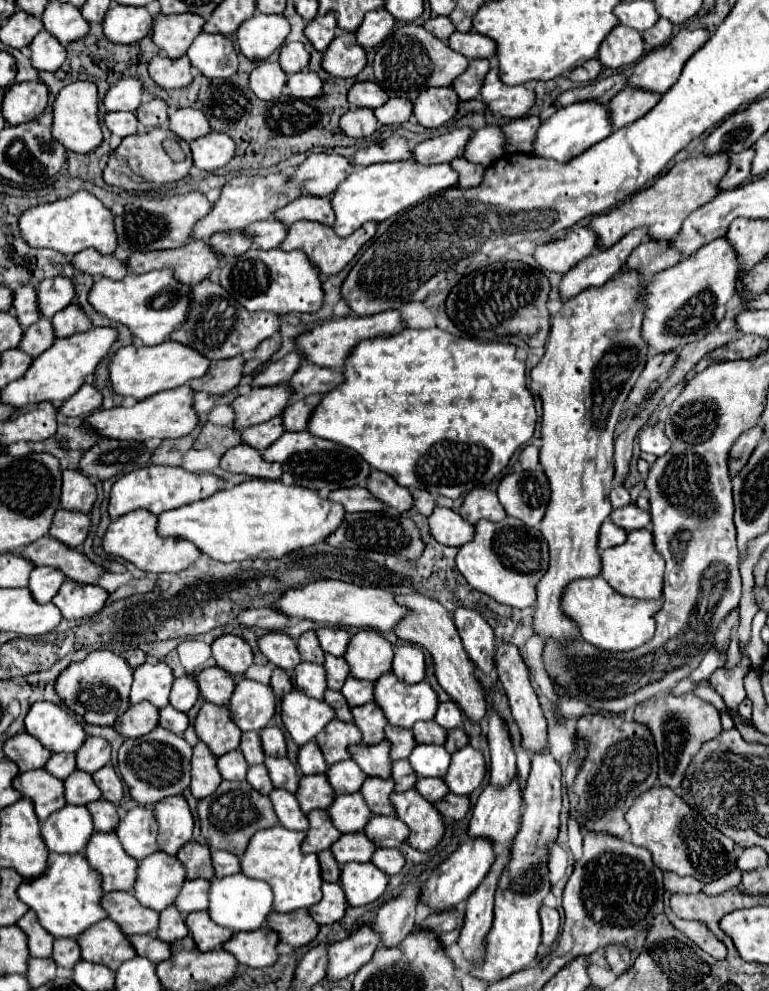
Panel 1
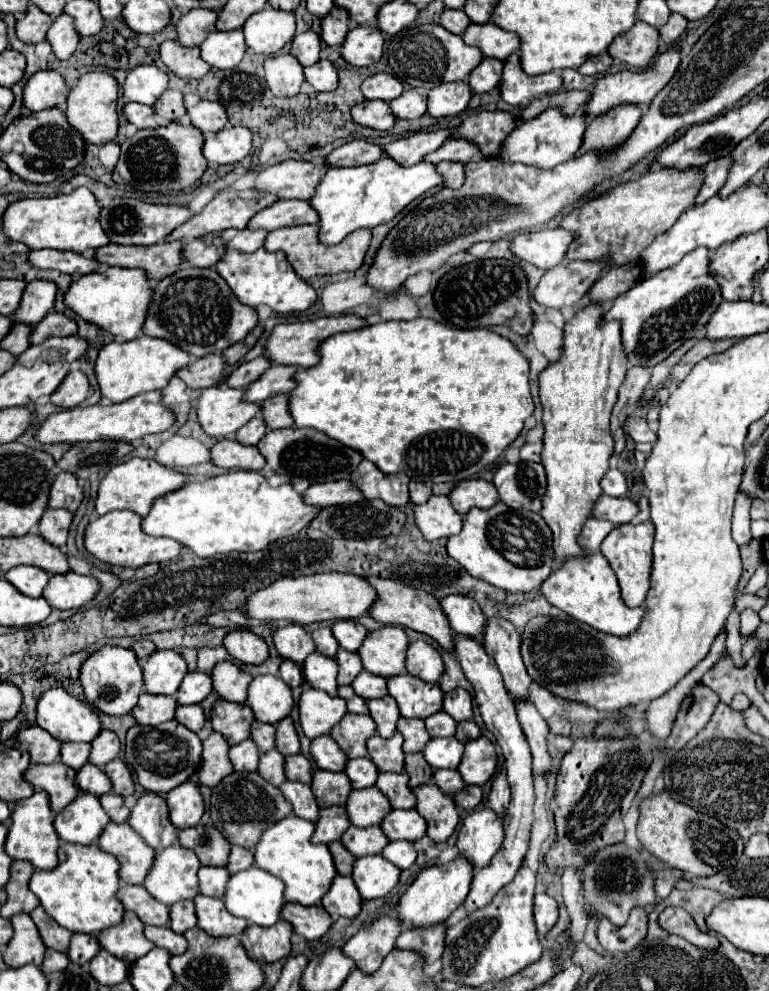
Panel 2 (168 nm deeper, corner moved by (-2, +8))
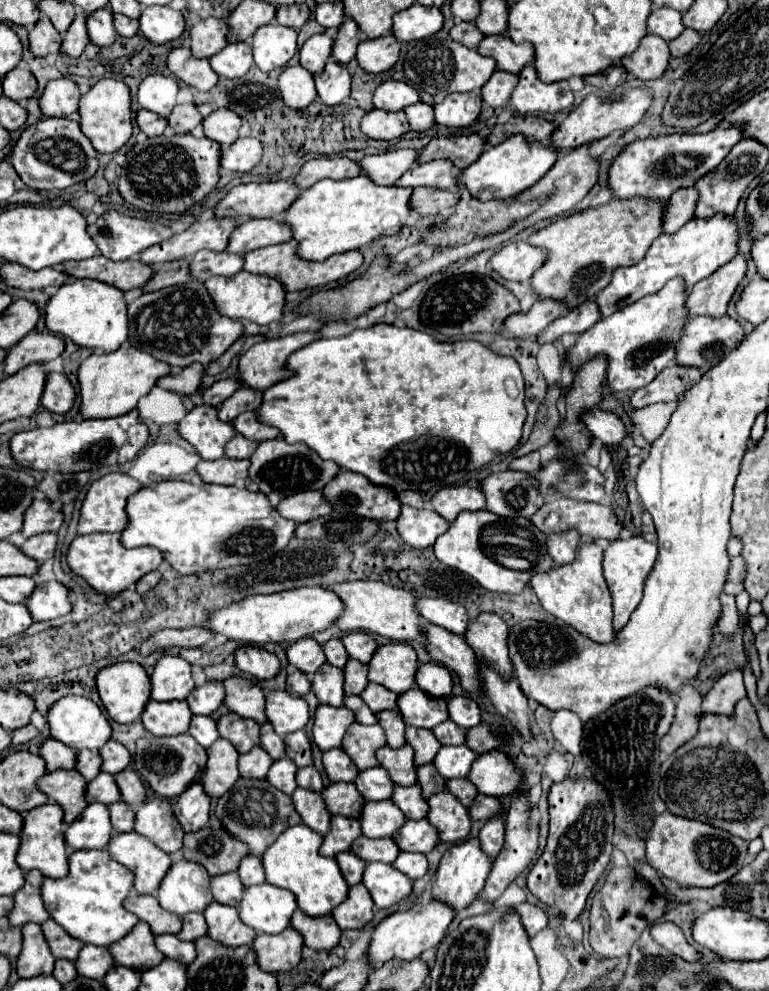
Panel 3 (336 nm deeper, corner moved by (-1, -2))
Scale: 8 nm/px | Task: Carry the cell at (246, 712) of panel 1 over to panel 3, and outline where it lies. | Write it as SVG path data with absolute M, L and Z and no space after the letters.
M273 690L265 696L265 714L281 738L289 732L301 730L309 722L307 702L285 690Z

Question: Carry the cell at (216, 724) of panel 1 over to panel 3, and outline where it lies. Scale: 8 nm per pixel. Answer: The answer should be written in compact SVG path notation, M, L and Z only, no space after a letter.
M227 712L217 720L217 728L221 738L229 740L235 748L241 746L237 748L237 752L241 754L259 744L259 724L255 720Z

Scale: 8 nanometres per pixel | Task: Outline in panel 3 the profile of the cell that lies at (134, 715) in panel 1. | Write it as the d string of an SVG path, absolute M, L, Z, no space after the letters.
M151 700L141 714L141 722L145 730L149 730L153 736L175 736L175 734L187 732L191 716L193 714L187 708L185 700L183 702Z

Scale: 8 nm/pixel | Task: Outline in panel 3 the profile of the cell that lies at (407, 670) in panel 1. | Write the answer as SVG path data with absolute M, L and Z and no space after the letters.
M427 662L427 664L419 664L419 668L415 672L415 684L431 696L447 698L447 696L451 696L453 678L445 666L441 666L437 662Z

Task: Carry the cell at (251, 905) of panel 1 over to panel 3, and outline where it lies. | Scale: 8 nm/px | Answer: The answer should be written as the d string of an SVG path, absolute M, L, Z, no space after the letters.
M267 882L245 888L237 906L241 922L265 934L283 932L289 926L295 908L297 904L293 892L275 888Z

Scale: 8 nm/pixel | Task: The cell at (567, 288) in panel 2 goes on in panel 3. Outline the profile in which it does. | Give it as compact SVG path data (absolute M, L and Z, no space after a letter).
M537 298L529 312L519 312L519 314L513 314L505 320L503 334L537 336L539 332L543 332L553 320L557 320L565 312L567 312L567 306L561 300Z

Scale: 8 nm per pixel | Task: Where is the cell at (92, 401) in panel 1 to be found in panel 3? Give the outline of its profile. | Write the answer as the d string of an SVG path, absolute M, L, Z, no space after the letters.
M49 372L45 392L41 398L41 406L53 414L67 414L75 404L75 388L63 374Z

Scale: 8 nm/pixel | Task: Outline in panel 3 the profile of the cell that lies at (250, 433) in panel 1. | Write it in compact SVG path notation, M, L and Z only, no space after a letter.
M237 434L225 446L225 454L227 454L227 458L241 460L241 458L249 458L255 452L255 448L257 448L257 442L255 440L247 440L245 436L239 436Z

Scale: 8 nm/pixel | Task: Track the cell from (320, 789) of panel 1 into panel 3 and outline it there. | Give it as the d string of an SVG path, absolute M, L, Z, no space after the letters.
M335 782L327 788L323 788L321 796L331 814L343 814L343 816L351 816L351 818L359 816L361 808L365 804L365 800L359 796L357 788L347 782Z

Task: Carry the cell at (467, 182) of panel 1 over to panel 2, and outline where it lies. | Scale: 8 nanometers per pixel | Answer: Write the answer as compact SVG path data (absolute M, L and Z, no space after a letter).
M440 162L436 164L436 170L440 170L444 178L444 186L448 188L460 188L464 182L464 164L458 162Z

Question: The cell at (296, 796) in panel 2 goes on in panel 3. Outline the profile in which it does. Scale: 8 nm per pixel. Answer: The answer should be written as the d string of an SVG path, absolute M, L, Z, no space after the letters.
M297 788L293 792L291 800L293 800L295 810L301 816L303 824L309 826L309 828L313 828L317 834L325 836L327 830L329 830L329 818L331 818L331 814L327 812L327 808L323 804L321 794Z

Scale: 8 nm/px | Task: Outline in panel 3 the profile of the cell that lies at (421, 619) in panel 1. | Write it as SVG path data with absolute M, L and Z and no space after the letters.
M343 582L333 584L331 590L343 600L345 612L335 622L343 632L351 630L364 630L369 634L377 634L389 640L397 642L411 642L411 640L423 640L423 628L421 628L421 616L415 608L415 596L407 590L393 588L383 582Z

